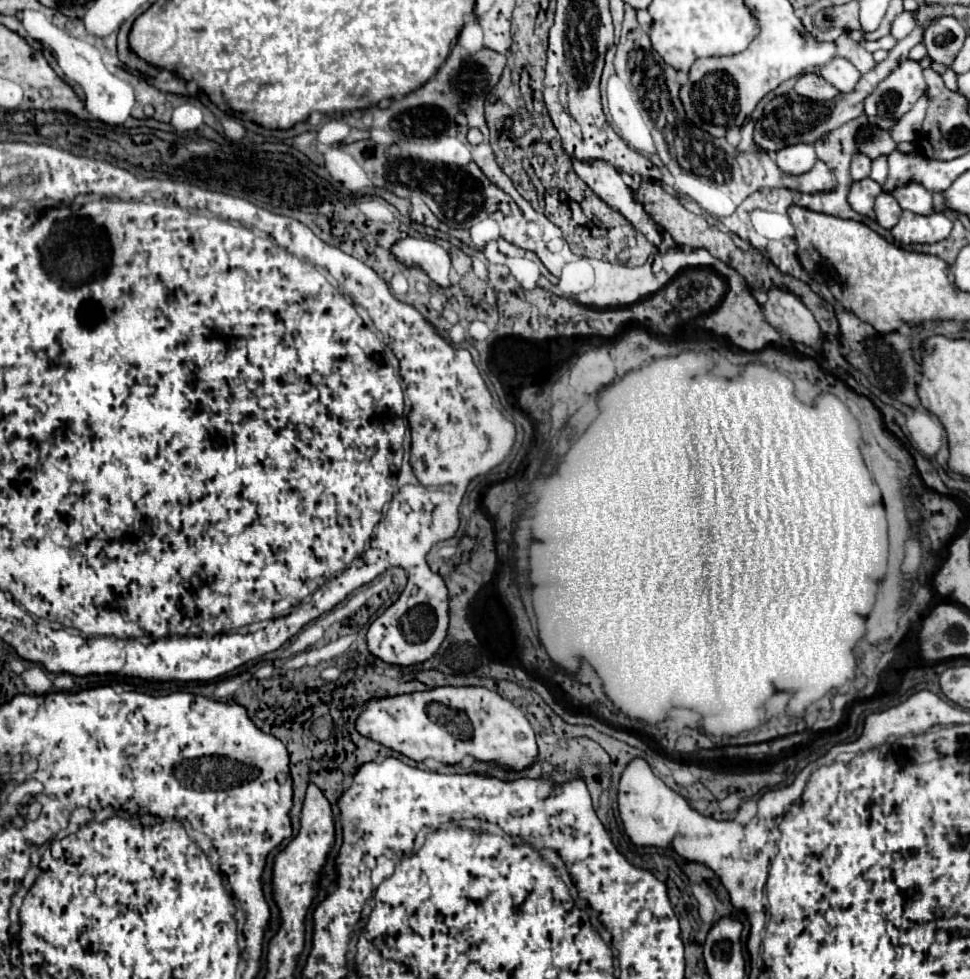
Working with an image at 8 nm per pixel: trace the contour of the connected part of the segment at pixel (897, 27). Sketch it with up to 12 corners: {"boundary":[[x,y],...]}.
{"boundary":[[902,11],[890,35],[904,39],[916,27],[916,13]]}

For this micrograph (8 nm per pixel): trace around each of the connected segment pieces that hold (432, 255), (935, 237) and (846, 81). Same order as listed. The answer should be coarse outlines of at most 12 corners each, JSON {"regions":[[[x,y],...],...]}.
{"regions":[[[402,239],[392,253],[450,287],[450,255],[428,239]],[[904,211],[892,227],[902,245],[936,243],[950,235],[946,213]],[[834,57],[816,67],[838,91],[852,91],[860,71],[850,61]]]}

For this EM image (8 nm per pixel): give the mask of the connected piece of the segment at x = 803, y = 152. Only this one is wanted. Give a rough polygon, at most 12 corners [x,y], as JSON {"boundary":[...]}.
{"boundary":[[810,143],[782,147],[778,167],[790,175],[810,171],[816,153]]}

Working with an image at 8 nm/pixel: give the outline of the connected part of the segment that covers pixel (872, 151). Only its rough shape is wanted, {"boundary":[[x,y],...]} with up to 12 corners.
{"boundary":[[864,127],[856,147],[870,159],[890,155],[896,143],[886,129]]}

